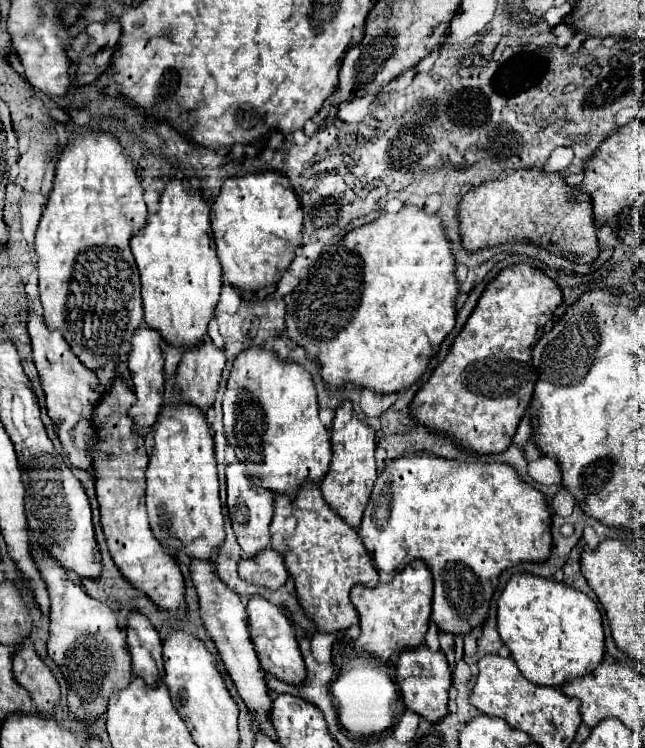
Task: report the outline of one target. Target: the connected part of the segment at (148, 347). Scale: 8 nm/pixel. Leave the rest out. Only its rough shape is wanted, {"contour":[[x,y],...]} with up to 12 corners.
{"contour":[[135,329],[129,371],[137,433],[147,435],[163,405],[161,335]]}

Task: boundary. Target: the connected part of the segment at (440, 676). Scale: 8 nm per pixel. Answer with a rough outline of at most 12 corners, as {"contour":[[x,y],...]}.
{"contour":[[427,645],[401,651],[403,703],[429,721],[447,715],[451,669]]}

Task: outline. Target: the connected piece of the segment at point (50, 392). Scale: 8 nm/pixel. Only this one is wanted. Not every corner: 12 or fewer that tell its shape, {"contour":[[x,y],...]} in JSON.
{"contour":[[29,305],[47,413],[69,461],[91,471],[105,387]]}

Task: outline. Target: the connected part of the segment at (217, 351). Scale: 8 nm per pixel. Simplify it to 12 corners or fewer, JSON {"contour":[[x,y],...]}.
{"contour":[[213,341],[183,351],[175,393],[213,405],[225,353]]}

